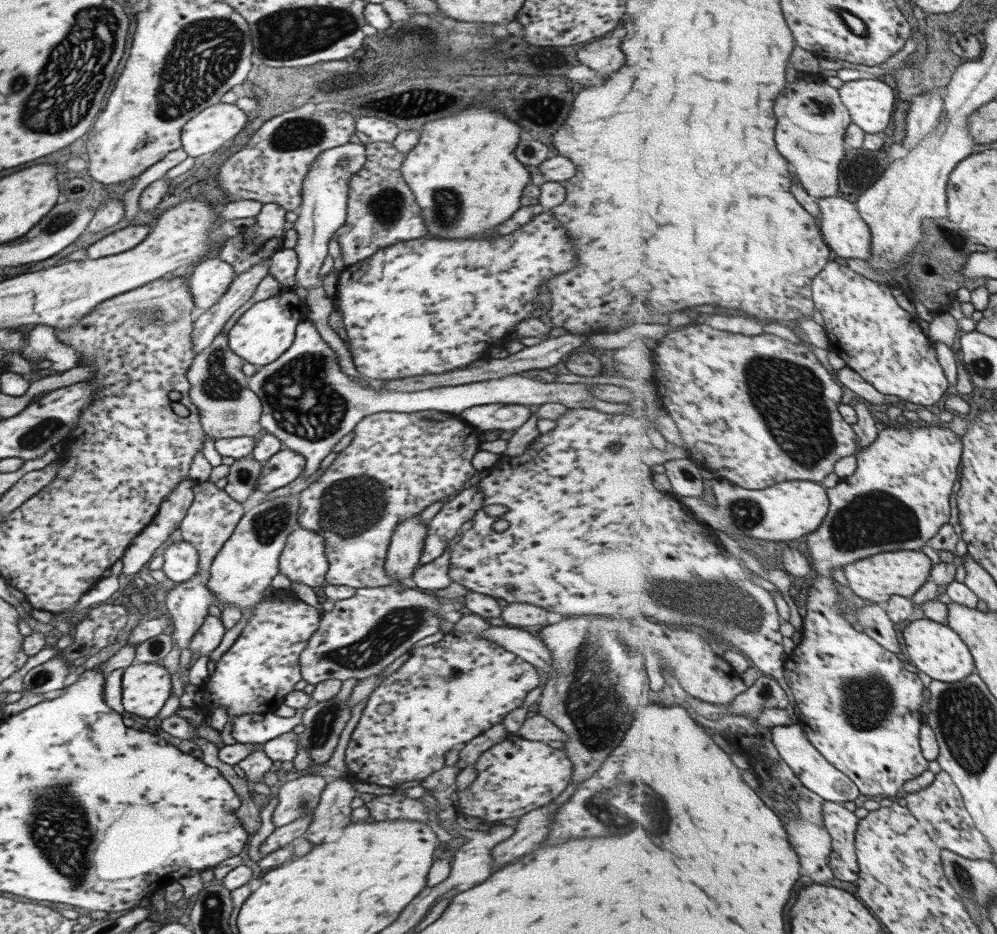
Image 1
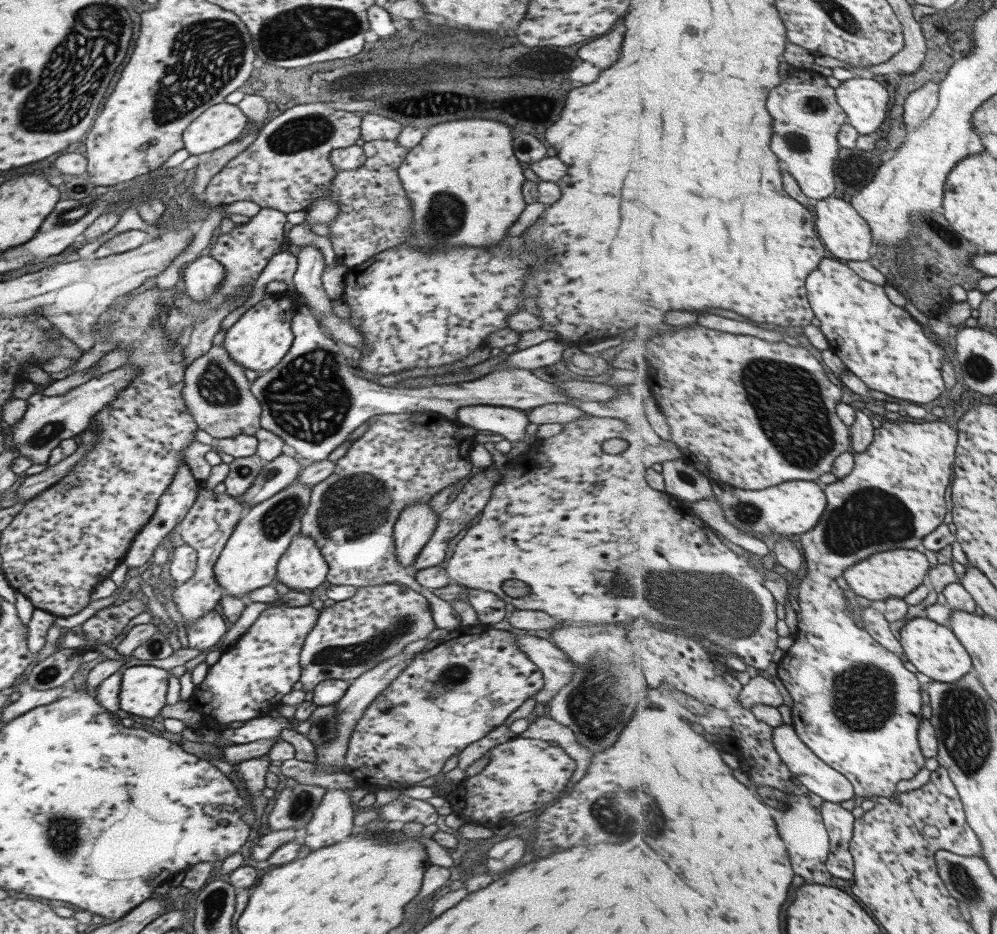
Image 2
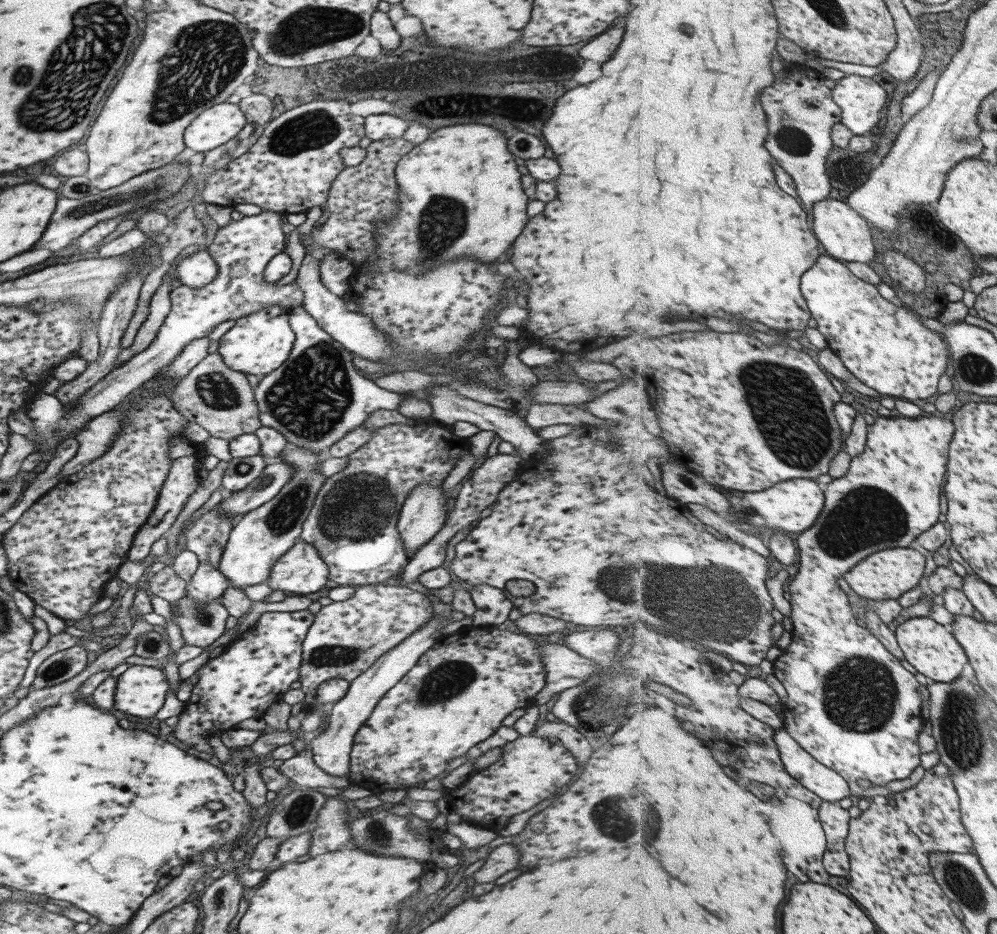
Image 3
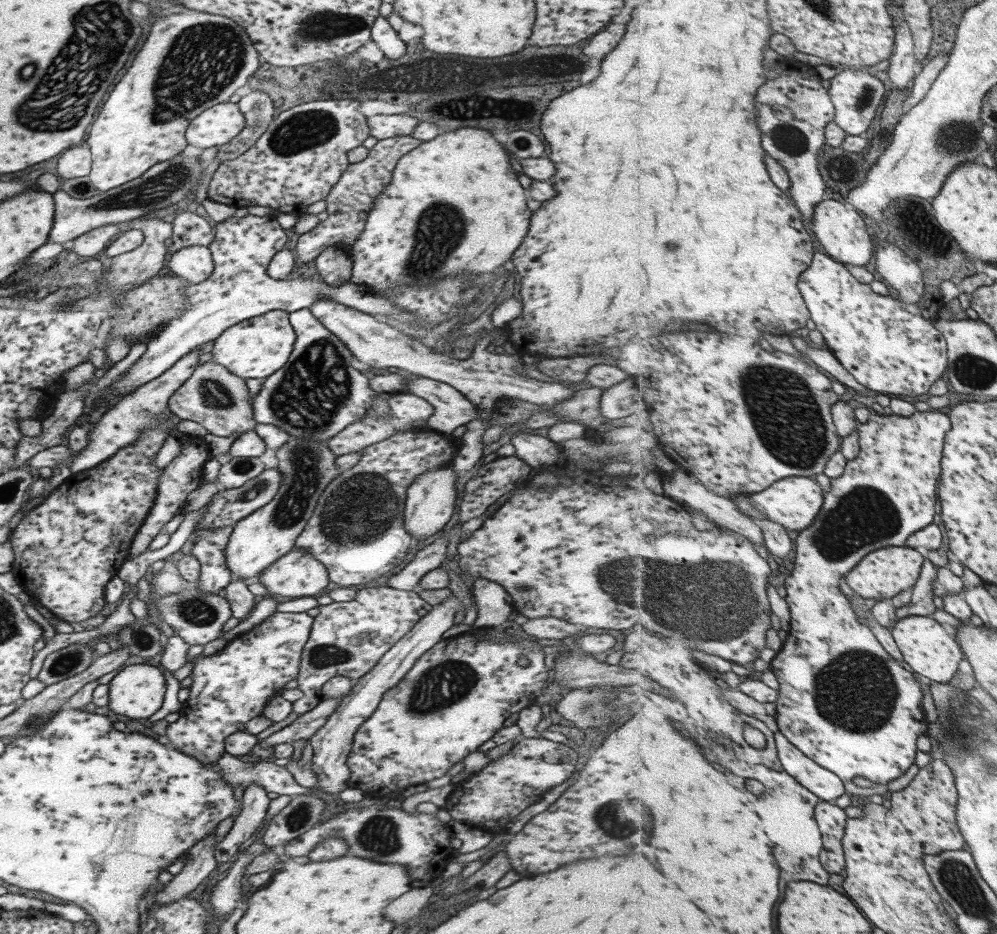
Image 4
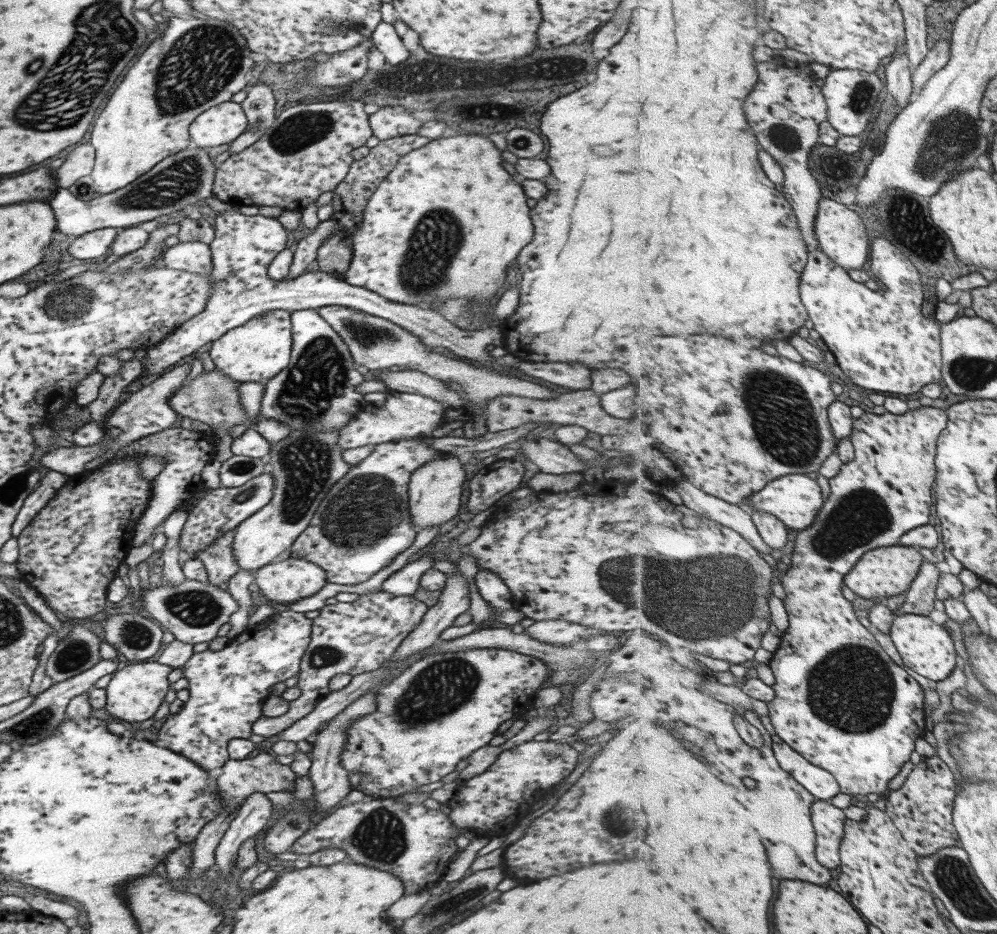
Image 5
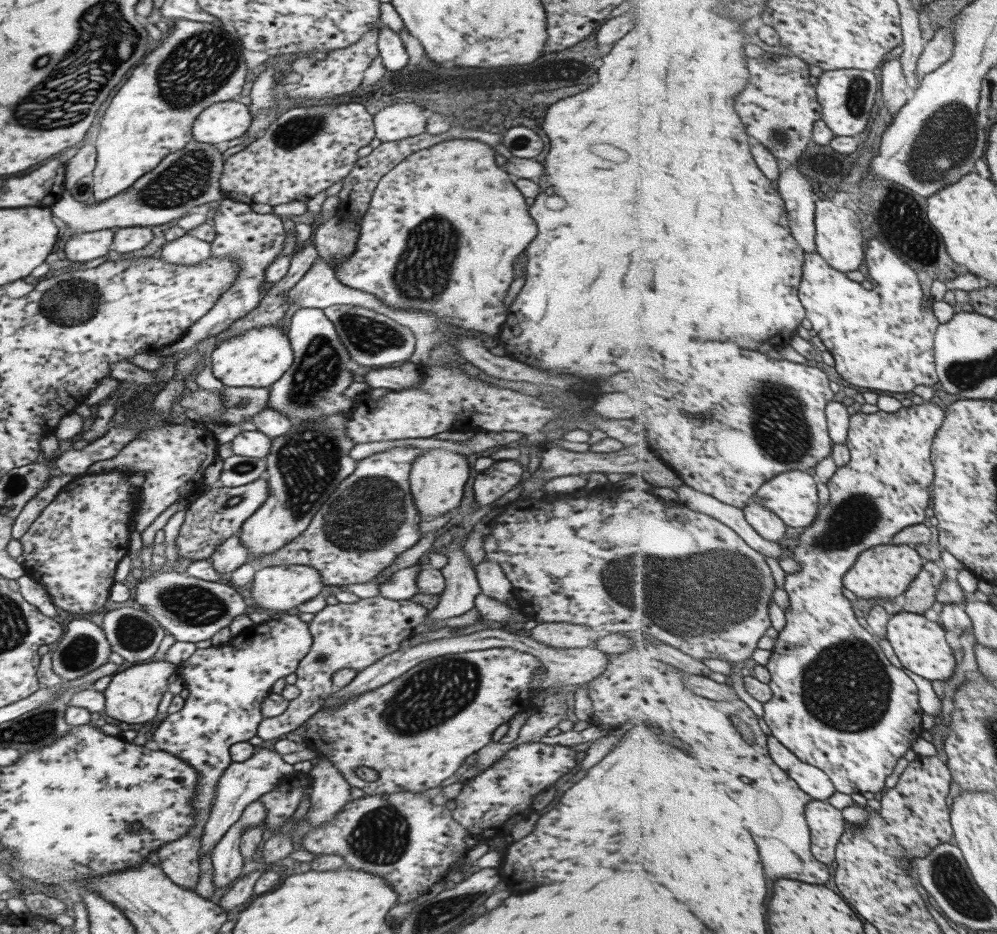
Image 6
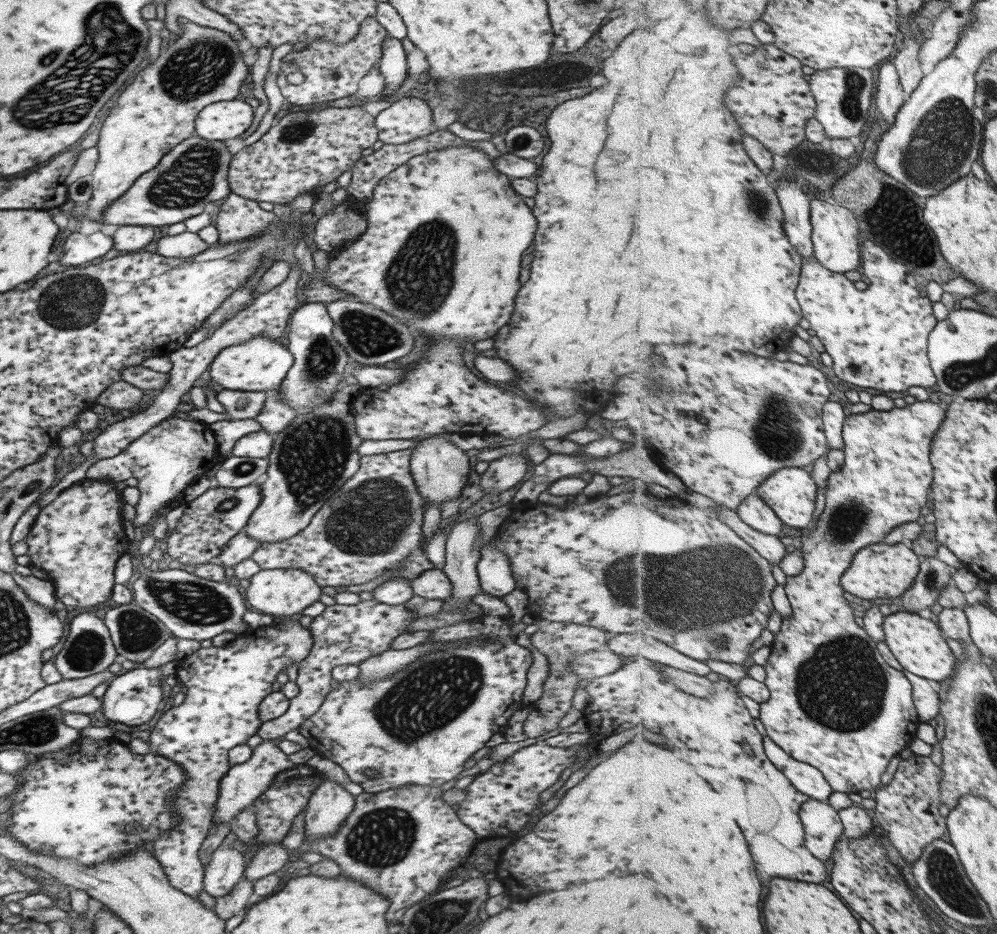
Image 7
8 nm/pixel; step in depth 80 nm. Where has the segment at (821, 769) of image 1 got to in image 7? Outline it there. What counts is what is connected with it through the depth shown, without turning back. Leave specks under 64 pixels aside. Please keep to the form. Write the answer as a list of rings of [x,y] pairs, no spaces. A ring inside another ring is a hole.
[[[769,735],[764,737],[764,747],[769,760],[782,770],[789,780],[811,799],[828,801],[834,794],[832,784],[818,768],[803,761],[795,760],[781,748]]]

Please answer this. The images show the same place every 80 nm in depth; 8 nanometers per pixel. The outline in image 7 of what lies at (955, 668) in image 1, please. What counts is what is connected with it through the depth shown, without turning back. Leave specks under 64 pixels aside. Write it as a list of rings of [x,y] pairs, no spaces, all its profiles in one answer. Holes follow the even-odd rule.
[[[895,609],[887,616],[884,630],[887,632],[885,642],[905,670],[928,680],[937,681],[937,684],[947,682],[953,676],[956,670],[955,662],[958,659],[953,656],[947,640],[943,637],[944,632],[941,632],[941,627],[933,620],[927,620],[917,613],[904,609]]]

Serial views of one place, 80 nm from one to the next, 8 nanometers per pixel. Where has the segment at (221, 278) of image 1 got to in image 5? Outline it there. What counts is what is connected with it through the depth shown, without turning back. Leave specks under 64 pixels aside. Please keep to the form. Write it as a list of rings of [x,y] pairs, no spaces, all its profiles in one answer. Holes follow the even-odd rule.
[[[179,242],[164,248],[160,264],[195,275],[207,275],[212,272],[210,248],[202,242]]]

